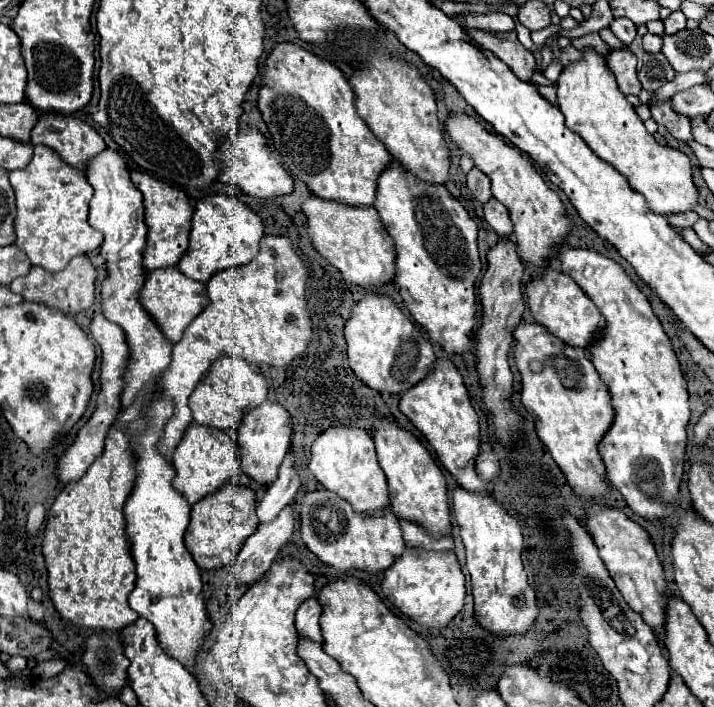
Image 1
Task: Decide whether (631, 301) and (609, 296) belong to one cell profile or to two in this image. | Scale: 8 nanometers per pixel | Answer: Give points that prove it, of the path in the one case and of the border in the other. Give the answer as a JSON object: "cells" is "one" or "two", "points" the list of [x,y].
{"cells":"one","points":[[632,299],[624,287]]}

